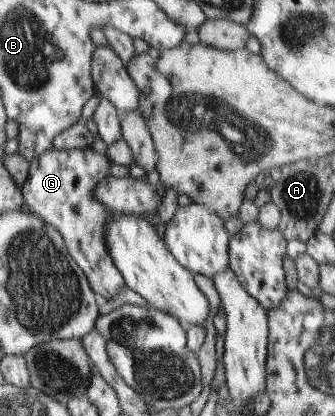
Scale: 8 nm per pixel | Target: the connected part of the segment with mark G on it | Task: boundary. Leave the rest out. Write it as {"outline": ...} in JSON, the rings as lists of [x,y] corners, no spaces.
{"outline":[[[51,148],[29,162],[28,176],[21,185],[25,207],[45,223],[52,225],[62,235],[69,255],[82,269],[94,293],[104,301],[113,299],[117,291],[123,287],[124,281],[106,246],[106,225],[110,221],[111,212],[94,194],[95,188],[111,174],[112,162],[106,154],[99,154],[92,148],[71,148],[70,150]]]}

